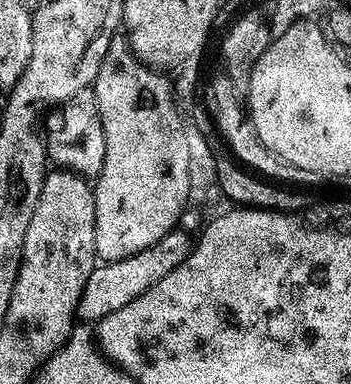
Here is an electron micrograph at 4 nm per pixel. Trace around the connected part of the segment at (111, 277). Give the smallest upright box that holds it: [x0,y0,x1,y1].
[77,228,192,324]

